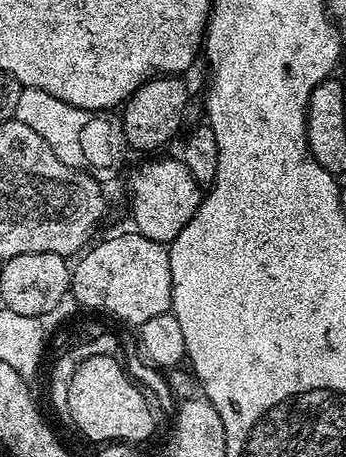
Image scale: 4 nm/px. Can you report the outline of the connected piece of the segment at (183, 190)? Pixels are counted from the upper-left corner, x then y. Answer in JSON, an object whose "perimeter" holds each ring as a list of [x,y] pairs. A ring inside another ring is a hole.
{"perimeter":[[[163,157],[160,159],[160,161],[151,161],[155,159],[147,159],[144,161],[147,161],[144,163],[144,165],[139,165],[136,167],[135,170],[131,173],[131,217],[133,220],[135,220],[134,228],[142,234],[143,237],[147,239],[153,239],[154,242],[157,242],[162,245],[170,244],[172,239],[176,238],[177,235],[180,234],[180,231],[182,231],[185,226],[187,226],[187,223],[189,219],[193,217],[193,215],[196,213],[196,211],[199,209],[199,205],[203,198],[203,189],[202,186],[199,186],[199,184],[196,183],[194,179],[192,179],[192,176],[189,172],[189,169],[183,165],[182,160],[176,159],[175,161],[171,157]]]}

